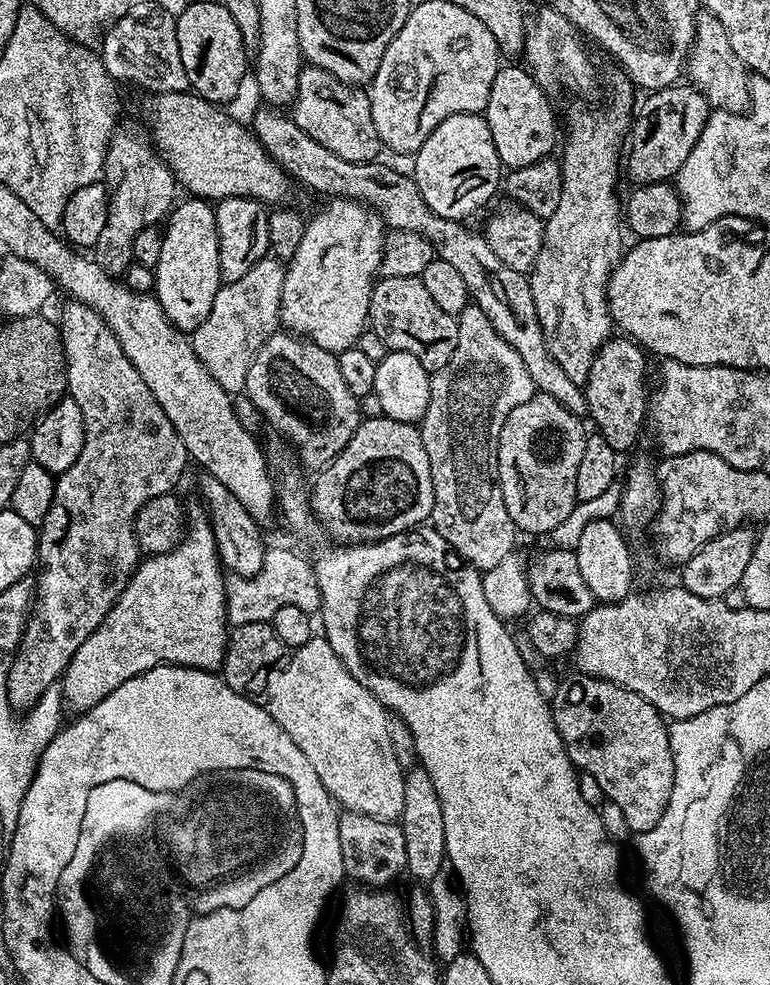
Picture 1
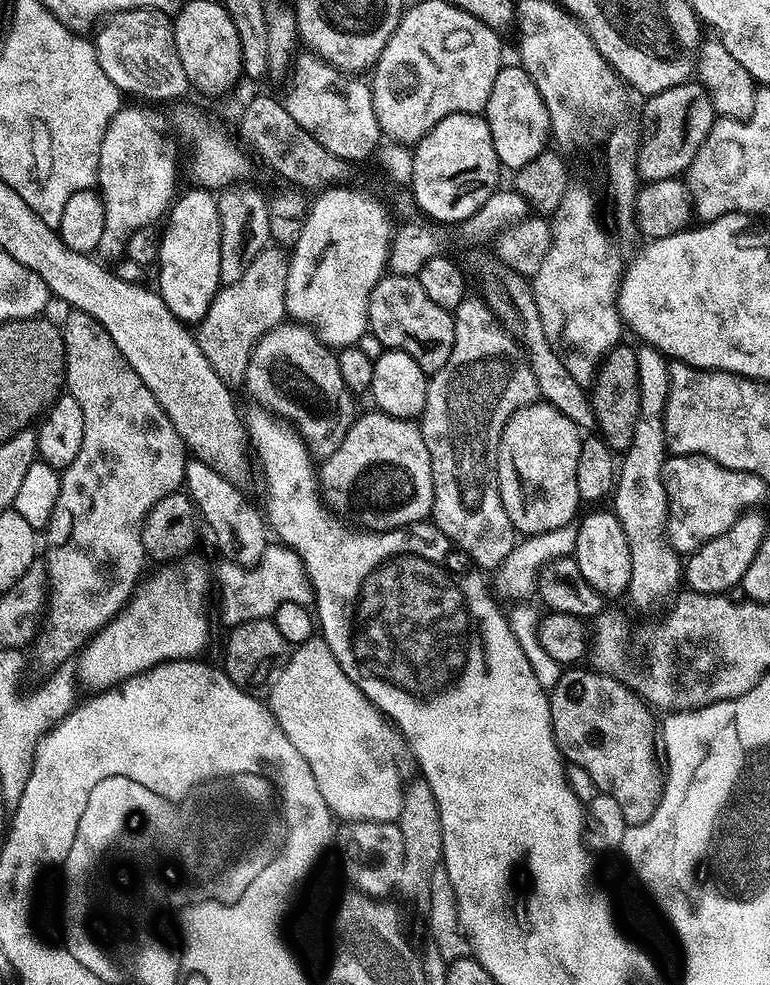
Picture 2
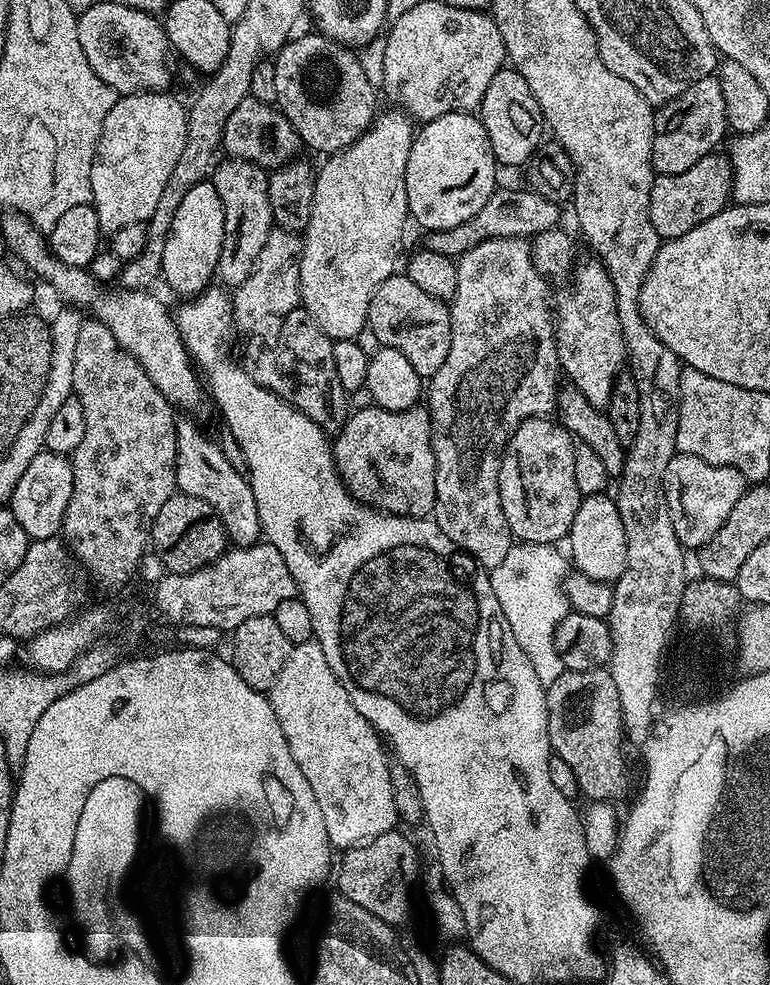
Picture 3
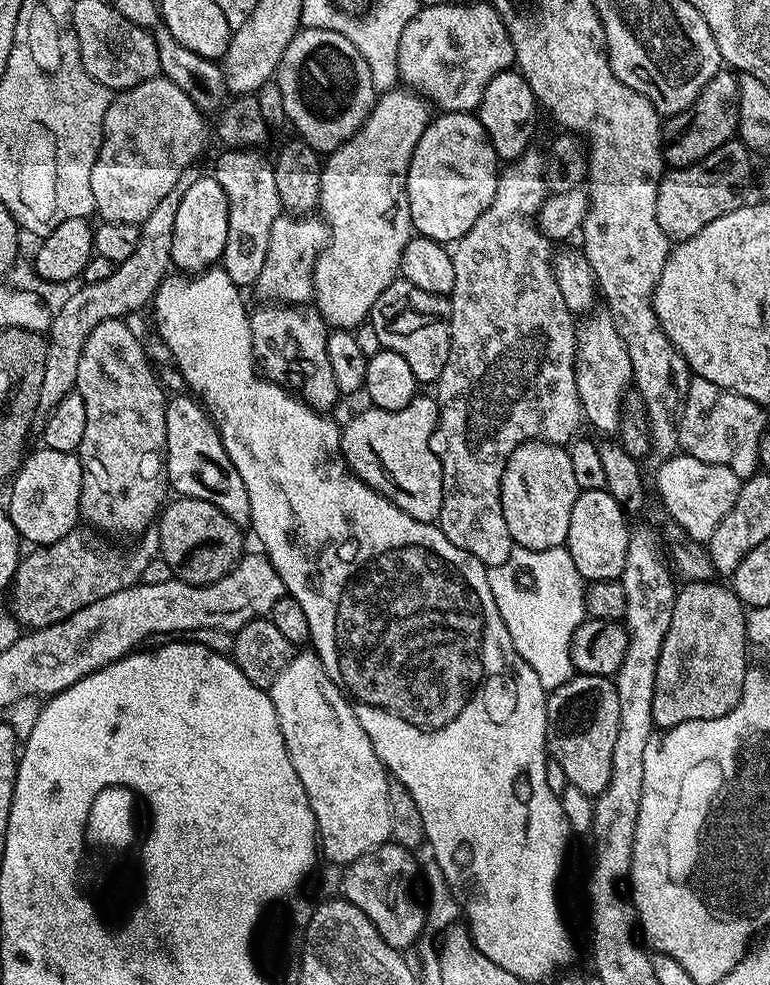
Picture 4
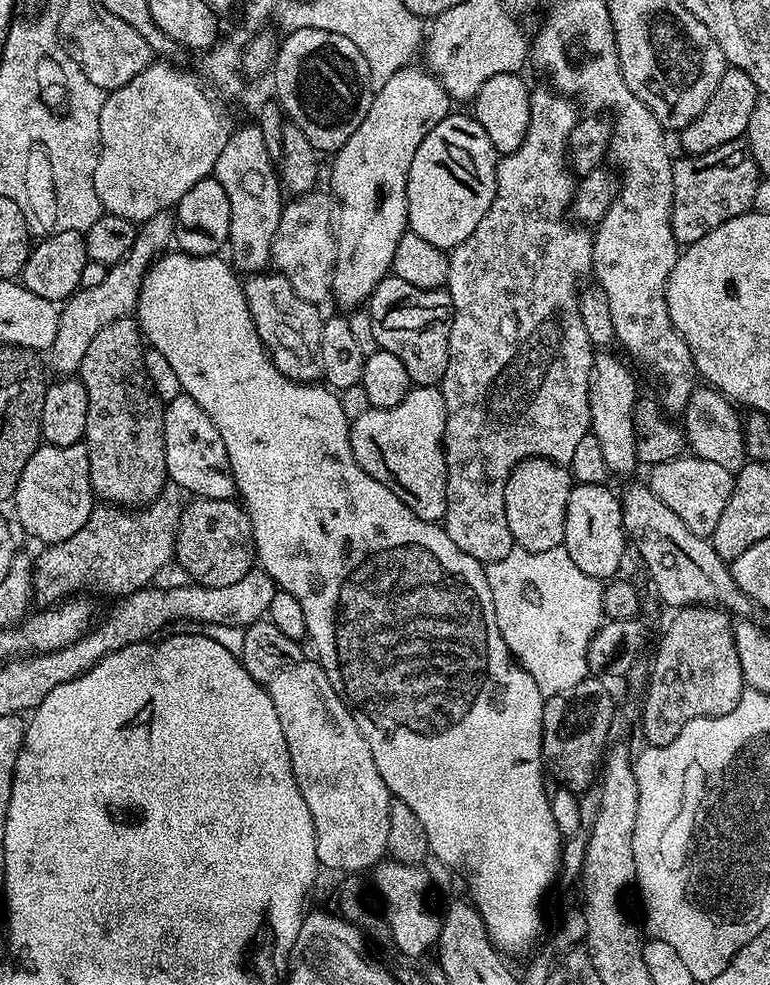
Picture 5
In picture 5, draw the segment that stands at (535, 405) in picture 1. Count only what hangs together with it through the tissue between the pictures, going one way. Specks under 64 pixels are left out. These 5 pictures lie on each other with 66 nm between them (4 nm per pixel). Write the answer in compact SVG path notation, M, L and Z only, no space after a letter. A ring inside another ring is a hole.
M532 456L516 465L506 482L506 526L510 526L512 543L527 552L554 550L564 543L566 506L574 487L571 471L565 465Z

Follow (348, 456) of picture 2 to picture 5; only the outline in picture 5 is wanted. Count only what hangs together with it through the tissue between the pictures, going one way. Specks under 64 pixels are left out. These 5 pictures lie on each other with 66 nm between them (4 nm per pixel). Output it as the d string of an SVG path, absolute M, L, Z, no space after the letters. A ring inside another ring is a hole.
M439 387L408 389L406 398L398 406L370 407L364 414L350 421L348 441L354 450L354 458L370 478L382 482L386 490L398 494L398 498L418 518L433 522L443 521L446 514L446 462L444 461L444 431L446 430L446 402Z

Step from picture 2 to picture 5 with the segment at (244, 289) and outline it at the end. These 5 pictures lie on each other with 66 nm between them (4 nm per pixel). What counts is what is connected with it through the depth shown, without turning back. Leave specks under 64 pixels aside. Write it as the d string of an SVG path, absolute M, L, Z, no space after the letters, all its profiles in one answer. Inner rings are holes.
M313 190L281 207L278 230L272 243L272 264L294 286L306 302L317 306L329 299L332 291L332 267L336 264L334 200L327 191Z

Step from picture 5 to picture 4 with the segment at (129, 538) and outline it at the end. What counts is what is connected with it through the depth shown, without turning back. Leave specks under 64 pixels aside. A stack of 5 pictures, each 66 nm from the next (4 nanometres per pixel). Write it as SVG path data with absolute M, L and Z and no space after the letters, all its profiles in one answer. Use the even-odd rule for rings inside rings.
M78 526L66 534L66 538L58 538L58 542L33 547L32 553L29 556L27 553L16 567L10 585L10 611L16 623L28 630L57 624L59 620L90 606L90 602L106 598L106 594L141 583L146 566L160 555L160 534L156 530L143 533L129 552L107 548L103 539L105 537L91 527Z

